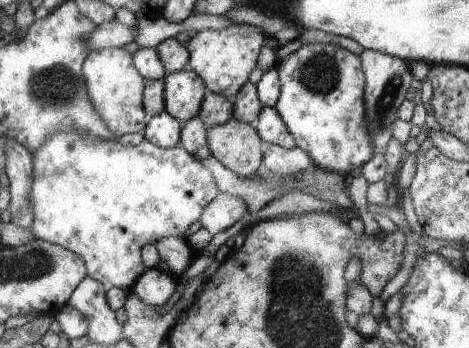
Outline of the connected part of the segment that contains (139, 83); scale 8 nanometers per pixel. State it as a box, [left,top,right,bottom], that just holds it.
[83,46,150,139]

